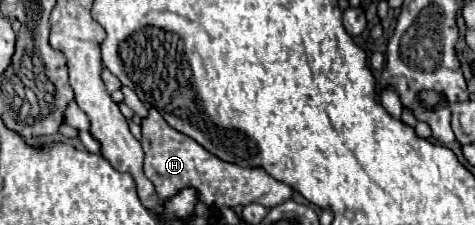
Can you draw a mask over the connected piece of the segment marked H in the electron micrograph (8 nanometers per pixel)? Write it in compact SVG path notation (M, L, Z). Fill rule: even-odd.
M150 109L148 119L142 121L142 147L146 153L144 175L154 183L162 201L170 199L184 187L194 187L200 193L200 201L212 209L220 209L222 205L244 207L250 203L260 203L266 209L272 209L292 199L294 193L290 185L276 181L262 167L240 167L218 159L194 139L172 129L156 109Z

